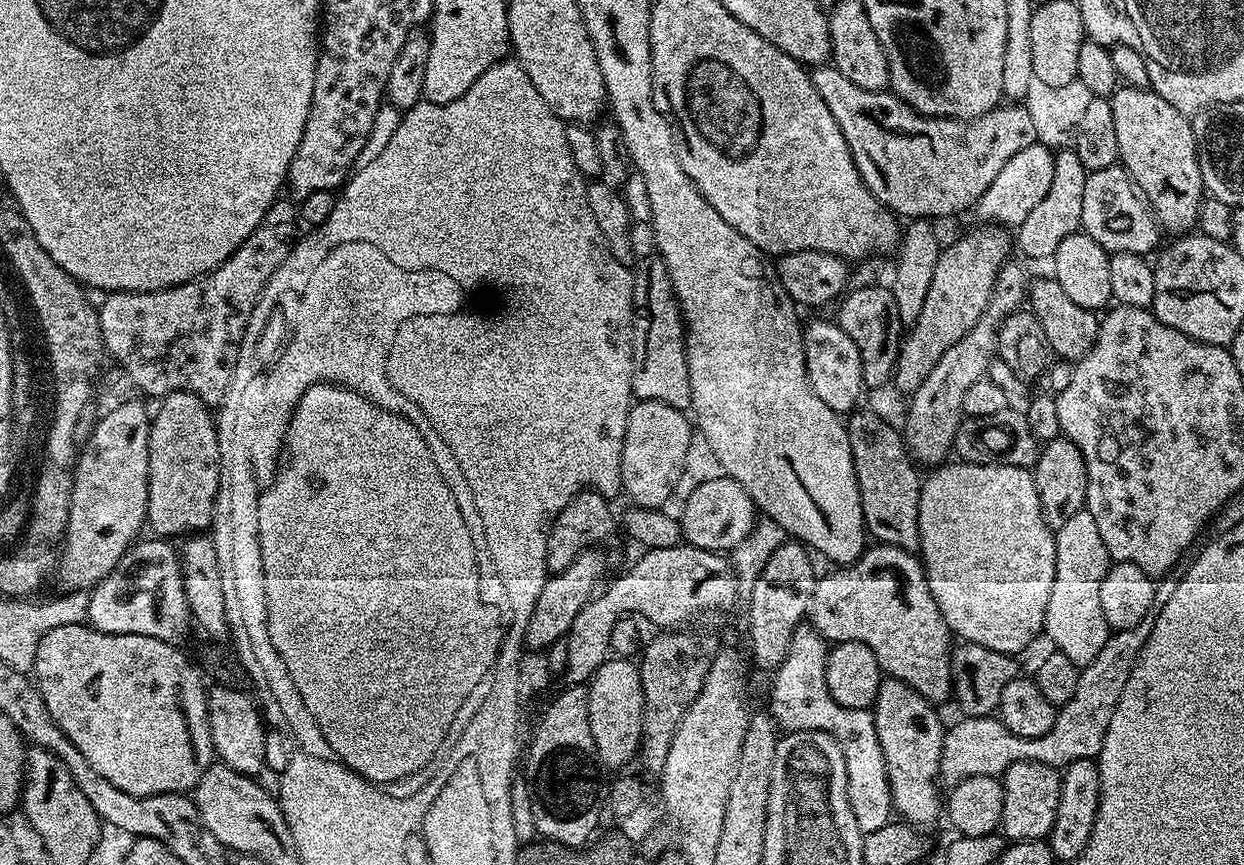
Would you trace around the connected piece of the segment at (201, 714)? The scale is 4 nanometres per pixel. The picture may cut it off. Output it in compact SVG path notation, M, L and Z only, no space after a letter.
M87 623L58 626L58 630L50 630L50 634L46 634L46 638L42 638L42 642L36 647L34 683L46 702L46 710L50 710L54 722L58 722L66 738L70 738L70 742L74 742L74 746L82 750L82 758L86 758L86 762L90 762L90 766L94 766L94 770L98 770L98 774L106 778L106 782L114 782L114 786L118 786L118 790L126 790L126 794L149 796L163 792L191 793L202 774L214 762L206 684L200 681L201 673L198 668L196 673L195 666L176 648L179 647L175 643L142 634L106 634Z

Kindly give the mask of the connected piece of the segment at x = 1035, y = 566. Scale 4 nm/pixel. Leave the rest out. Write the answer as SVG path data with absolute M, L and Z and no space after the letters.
M945 463L943 466L937 467L933 471L937 472L929 480L927 477L920 489L920 547L918 549L918 556L924 566L924 573L930 586L930 594L934 594L934 602L938 602L938 610L942 610L942 618L953 637L969 644L986 646L990 650L1019 654L1024 647L1029 645L1032 639L1044 632L1046 602L1050 602L1050 589L1054 587L1056 537L1053 529L1048 527L1046 518L1042 518L1042 506L1038 502L1036 477L1029 469L1019 468L1018 466L1006 466L1001 463L955 463Z

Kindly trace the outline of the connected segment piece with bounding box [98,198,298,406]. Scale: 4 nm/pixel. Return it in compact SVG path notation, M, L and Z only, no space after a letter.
M278 198L275 202L270 206L270 210L266 210L266 214L262 218L262 222L256 227L254 230L254 234L250 234L250 238L246 238L246 242L242 242L242 246L238 246L238 250L234 250L234 254L230 254L230 258L226 258L226 262L222 262L215 270L212 272L207 272L205 276L198 276L195 280L188 280L185 284L175 284L173 288L163 288L162 290L158 290L157 292L109 292L103 298L104 301L99 301L98 311L100 314L100 338L102 341L103 351L108 351L110 355L112 355L111 359L115 361L115 363L121 364L123 368L126 370L126 374L130 374L130 378L132 379L133 385L137 389L141 388L142 391L145 392L143 395L145 397L148 396L156 396L155 398L163 398L165 396L169 396L171 392L192 392L198 398L202 398L202 402L209 406L219 406L224 401L224 395L228 393L228 387L230 386L230 382L232 381L232 375L234 374L234 370L236 369L236 363L238 362L238 354L240 353L240 339L242 338L242 334L246 330L246 322L250 318L250 310L254 310L254 306L256 305L256 300L262 294L262 290L266 286L266 282L272 275L274 274L274 270L278 270L278 266L282 266L282 262L286 257L288 257L288 250L290 245L297 239L298 233L296 233L296 224L298 225L298 208L295 203L291 199L288 198Z

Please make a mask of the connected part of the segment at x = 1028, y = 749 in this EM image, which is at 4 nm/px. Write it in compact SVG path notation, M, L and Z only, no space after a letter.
M1169 574L1155 585L1153 604L1146 616L1130 629L1113 631L1108 637L1106 646L1098 650L1098 658L1094 662L1080 668L1078 690L1074 690L1074 698L1070 702L1059 705L1056 721L1046 734L1038 738L1022 738L1010 730L995 715L964 716L953 728L949 727L944 734L942 754L940 755L939 779L951 786L966 778L979 776L1003 777L1007 768L1014 762L1029 760L1042 762L1046 766L1063 770L1070 762L1079 760L1096 760L1102 750L1102 742L1108 733L1110 718L1114 718L1114 706L1118 706L1118 698L1122 698L1122 690L1134 670L1136 661L1144 643L1150 638L1150 630L1154 630L1154 622L1158 618L1162 606L1174 594L1177 577Z

